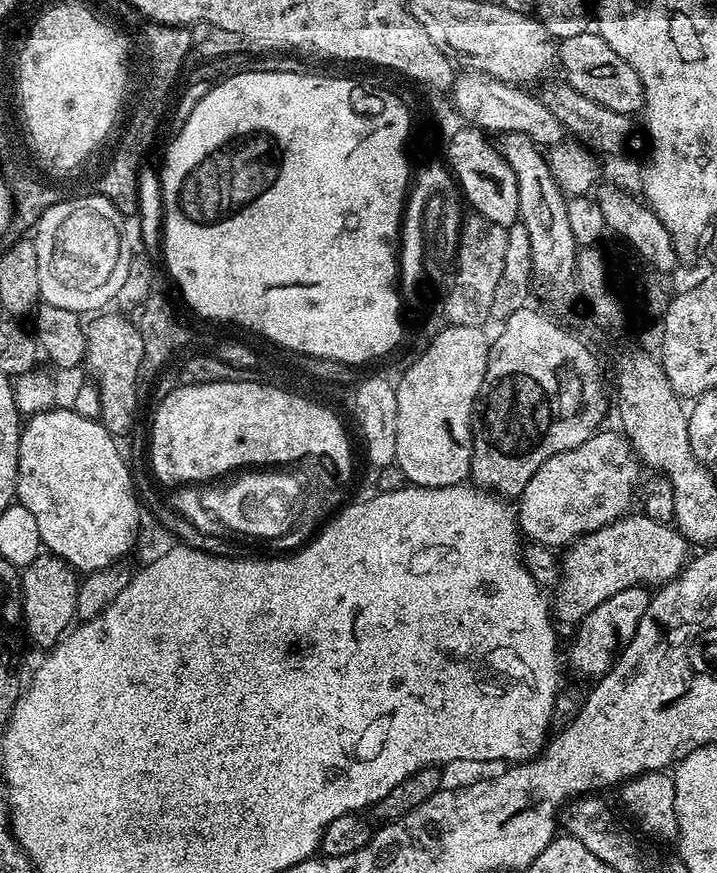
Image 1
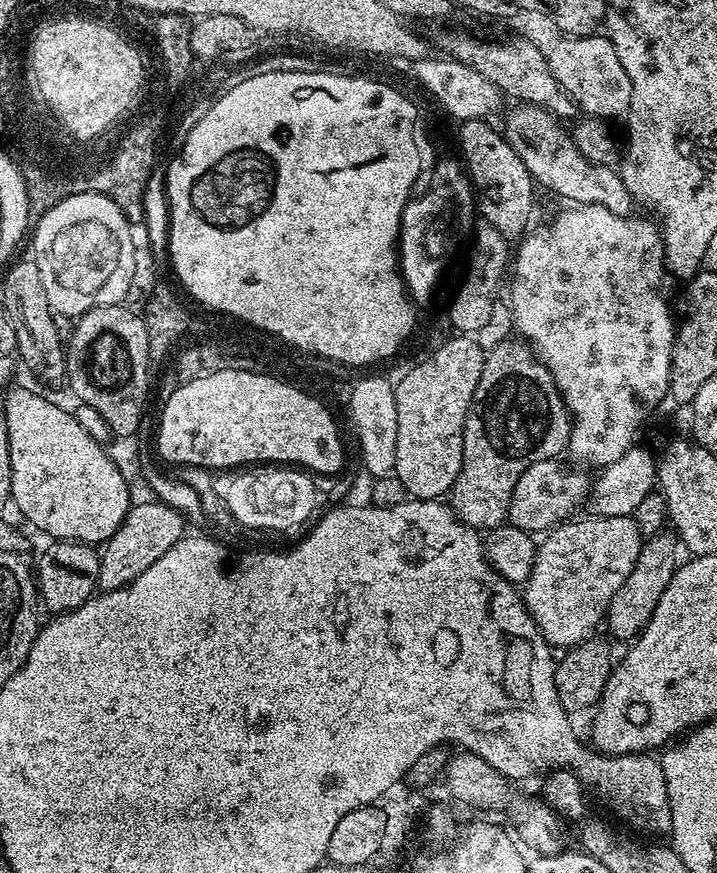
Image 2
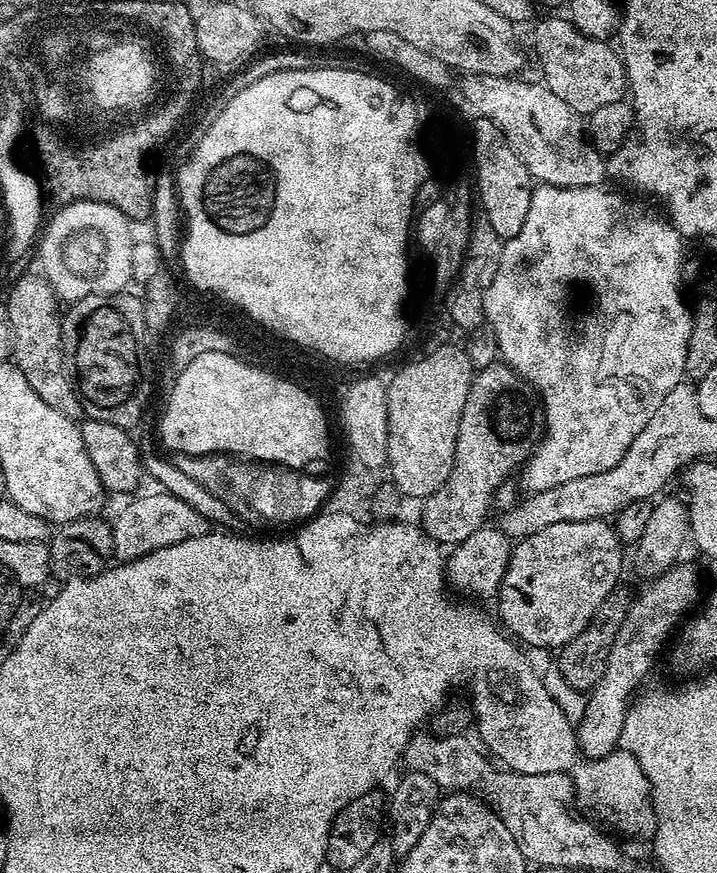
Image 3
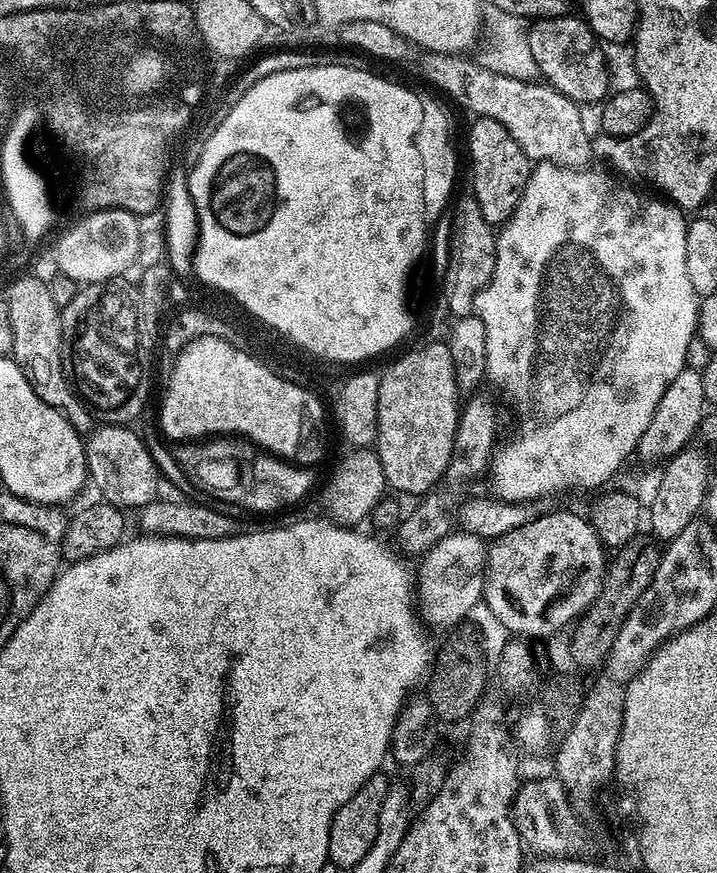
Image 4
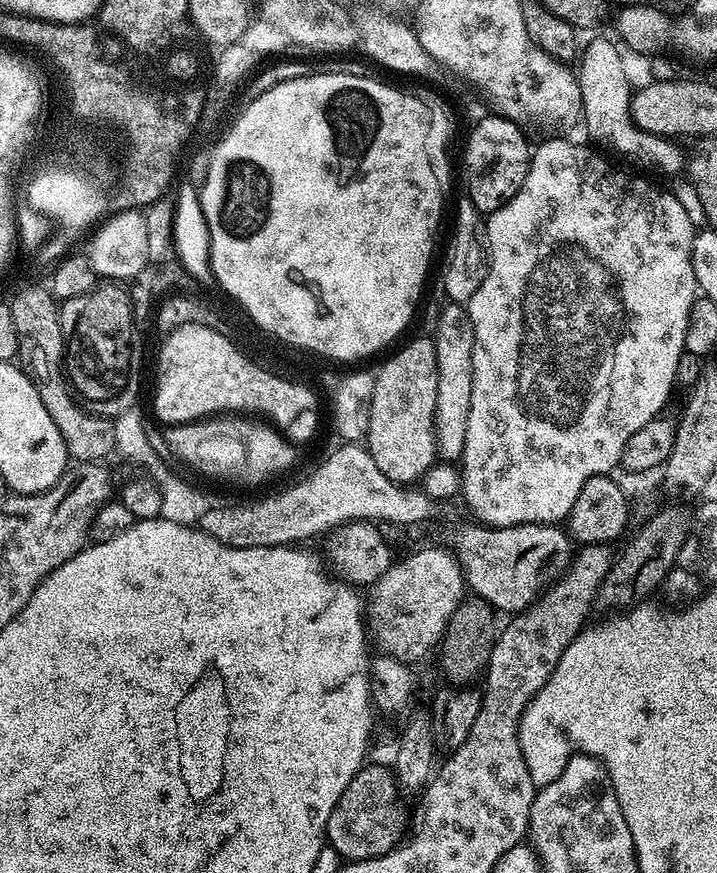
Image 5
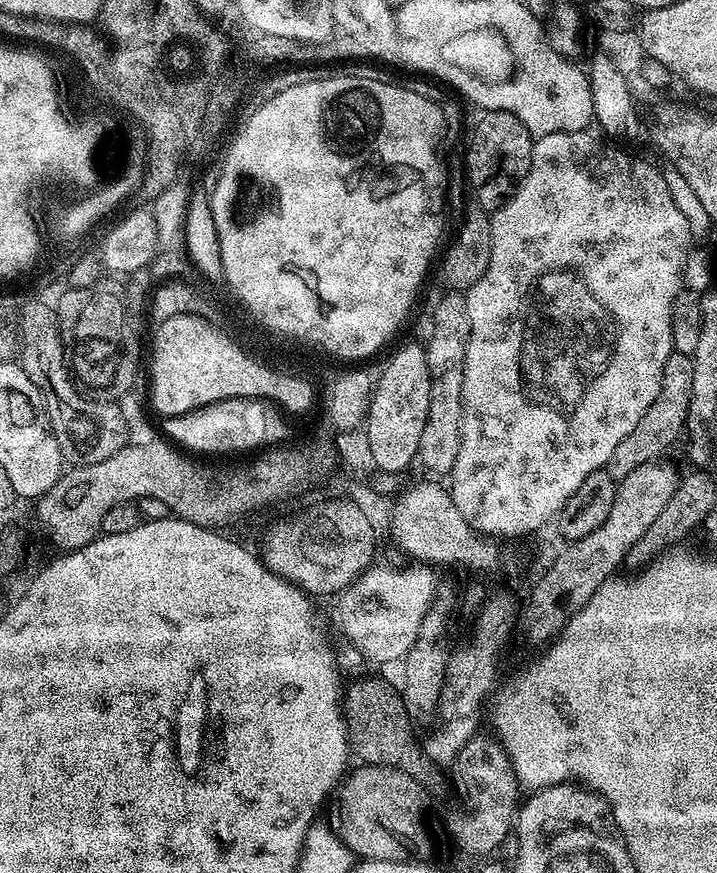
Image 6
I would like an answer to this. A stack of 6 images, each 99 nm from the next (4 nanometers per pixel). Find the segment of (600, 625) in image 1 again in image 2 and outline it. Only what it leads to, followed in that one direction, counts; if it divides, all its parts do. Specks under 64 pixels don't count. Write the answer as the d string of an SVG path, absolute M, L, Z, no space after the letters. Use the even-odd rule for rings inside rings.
M672 534L664 535L649 535L641 543L638 562L634 562L634 570L630 570L630 578L626 578L626 582L622 582L622 586L618 586L618 594L614 594L608 607L606 628L608 624L609 630L618 639L625 640L625 642L639 636L645 624L650 622L650 618L654 614L654 606L658 606L658 598L662 598L670 578L678 567L678 559L676 560L677 537Z

